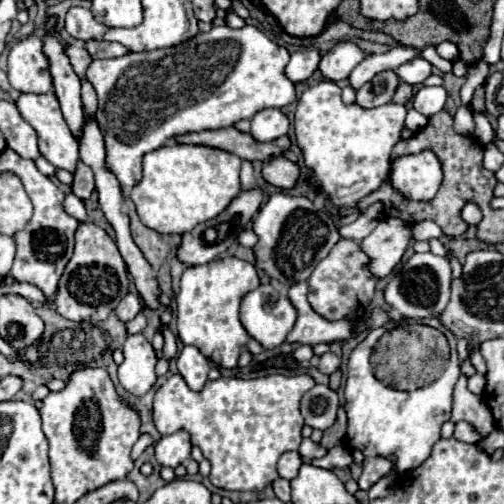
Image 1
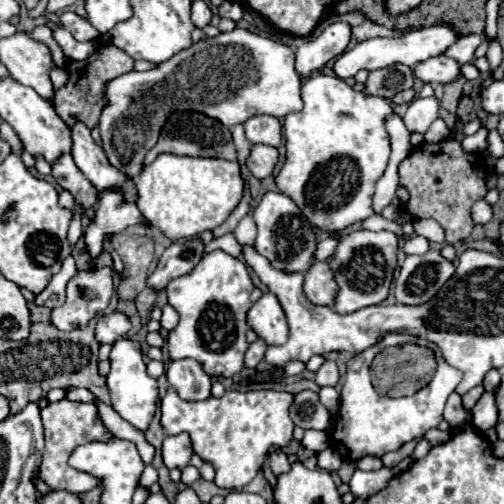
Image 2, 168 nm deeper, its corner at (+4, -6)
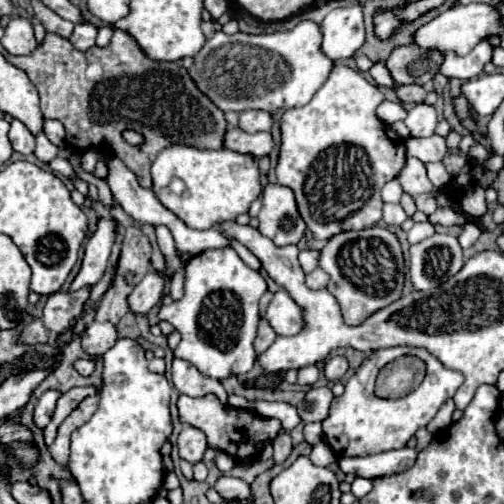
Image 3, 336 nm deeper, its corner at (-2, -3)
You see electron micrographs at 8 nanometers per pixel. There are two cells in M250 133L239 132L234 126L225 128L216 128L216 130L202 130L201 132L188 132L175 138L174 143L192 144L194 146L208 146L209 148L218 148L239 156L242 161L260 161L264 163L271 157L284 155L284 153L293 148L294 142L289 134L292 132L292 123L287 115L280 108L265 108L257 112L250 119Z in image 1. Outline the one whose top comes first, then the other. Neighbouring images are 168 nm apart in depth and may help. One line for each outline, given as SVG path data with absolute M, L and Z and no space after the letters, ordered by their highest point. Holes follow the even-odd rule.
M265 108L250 119L250 134L257 142L271 142L289 135L292 123L280 108Z
M234 126L216 128L216 130L202 130L188 132L175 138L174 143L192 144L194 146L208 146L218 148L239 156L242 161L260 161L264 163L271 157L284 155L293 148L294 142L289 135L282 136L271 142L257 142L250 133L239 132Z

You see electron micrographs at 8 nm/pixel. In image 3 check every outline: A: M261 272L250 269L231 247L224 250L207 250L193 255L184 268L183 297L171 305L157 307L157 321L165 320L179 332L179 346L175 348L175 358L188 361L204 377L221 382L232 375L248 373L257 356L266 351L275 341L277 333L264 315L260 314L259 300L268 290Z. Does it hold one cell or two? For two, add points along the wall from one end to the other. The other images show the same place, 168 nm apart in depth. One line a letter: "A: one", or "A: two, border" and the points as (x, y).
A: two, border (261, 315), (258, 318), (256, 335), (253, 341), (253, 348), (257, 355)

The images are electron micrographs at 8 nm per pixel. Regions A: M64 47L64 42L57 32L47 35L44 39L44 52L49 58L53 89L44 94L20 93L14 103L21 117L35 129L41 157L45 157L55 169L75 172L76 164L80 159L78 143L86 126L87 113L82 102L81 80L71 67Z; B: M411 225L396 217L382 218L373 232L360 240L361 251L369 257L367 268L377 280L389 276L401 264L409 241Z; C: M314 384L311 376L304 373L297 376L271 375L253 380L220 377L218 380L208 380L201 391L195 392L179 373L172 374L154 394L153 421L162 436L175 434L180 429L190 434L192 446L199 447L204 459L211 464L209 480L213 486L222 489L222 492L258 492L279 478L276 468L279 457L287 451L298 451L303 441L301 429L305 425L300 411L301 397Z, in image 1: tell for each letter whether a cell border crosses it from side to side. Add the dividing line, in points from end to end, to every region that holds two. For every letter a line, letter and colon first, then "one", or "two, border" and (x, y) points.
A: two, border (53, 88), (61, 115), (70, 133), (78, 142)
B: one
C: one

